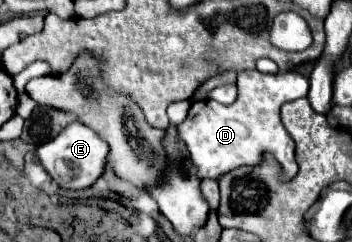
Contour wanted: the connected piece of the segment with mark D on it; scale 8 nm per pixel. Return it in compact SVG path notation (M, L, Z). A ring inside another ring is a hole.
M243 70L237 74L239 96L233 104L221 104L215 100L193 102L185 122L179 124L179 136L187 144L193 164L197 166L197 176L219 178L227 170L237 166L259 164L263 154L273 154L283 166L283 178L293 178L297 174L295 162L295 142L281 122L281 106L285 102L307 96L309 80L299 72L275 72L263 74L259 70Z

